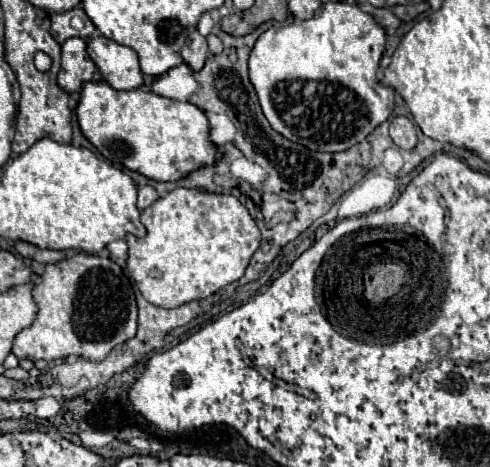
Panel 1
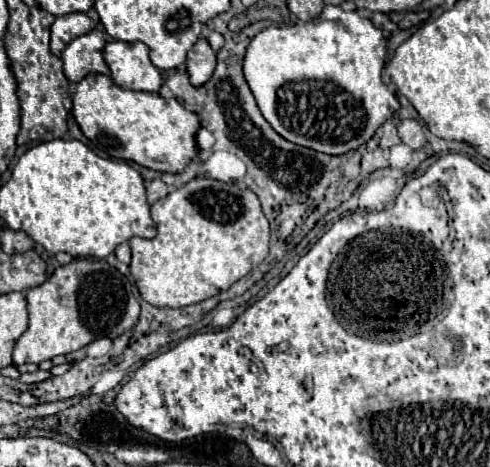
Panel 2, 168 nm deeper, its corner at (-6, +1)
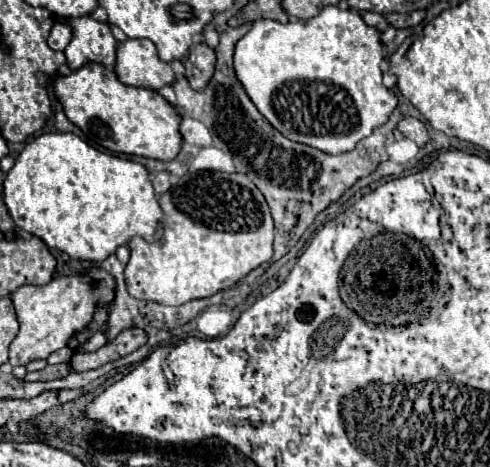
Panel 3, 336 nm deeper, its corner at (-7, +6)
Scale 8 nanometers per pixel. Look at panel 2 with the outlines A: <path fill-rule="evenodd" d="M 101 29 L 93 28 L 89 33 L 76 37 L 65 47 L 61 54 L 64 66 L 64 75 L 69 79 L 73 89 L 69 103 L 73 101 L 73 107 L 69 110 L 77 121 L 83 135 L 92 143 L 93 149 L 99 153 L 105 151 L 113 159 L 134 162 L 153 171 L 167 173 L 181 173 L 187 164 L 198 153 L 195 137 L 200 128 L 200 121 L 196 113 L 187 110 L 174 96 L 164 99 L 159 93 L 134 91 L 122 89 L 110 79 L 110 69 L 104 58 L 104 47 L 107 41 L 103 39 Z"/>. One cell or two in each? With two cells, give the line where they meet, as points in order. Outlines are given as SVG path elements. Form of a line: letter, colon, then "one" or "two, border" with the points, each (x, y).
A: two, border (109, 76), (102, 73), (91, 73), (73, 85)

